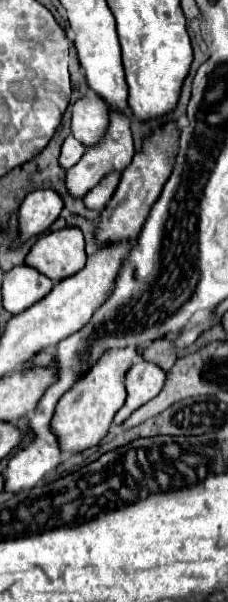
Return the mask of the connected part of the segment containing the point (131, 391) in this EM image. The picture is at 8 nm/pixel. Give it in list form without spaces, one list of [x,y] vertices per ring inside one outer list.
[[[139,361],[139,363],[131,365],[125,375],[127,399],[125,399],[125,405],[119,409],[119,413],[115,415],[113,423],[121,425],[135,409],[145,405],[153,397],[157,397],[163,383],[165,383],[165,371],[161,367],[157,367],[155,363]]]

